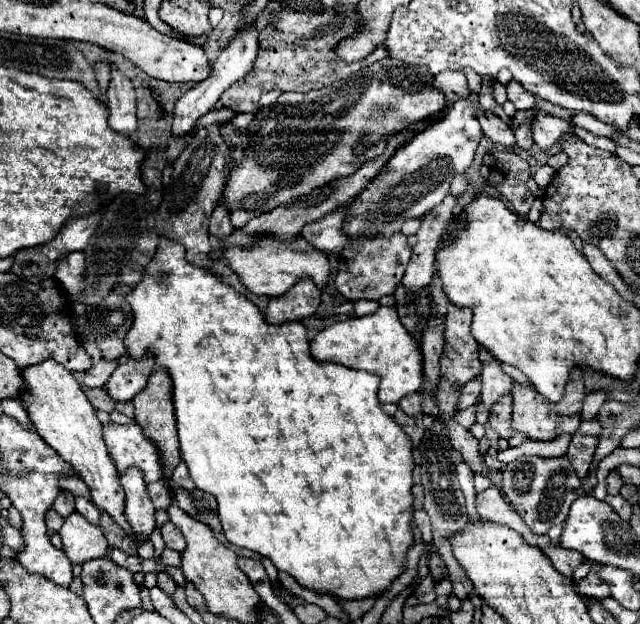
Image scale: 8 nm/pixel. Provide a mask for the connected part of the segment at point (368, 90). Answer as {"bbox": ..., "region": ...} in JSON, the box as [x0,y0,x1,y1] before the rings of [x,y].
{"bbox":[220,57,446,229],"region":[[[384,57],[374,65],[362,67],[348,79],[334,81],[334,87],[314,89],[310,93],[282,93],[276,103],[262,107],[256,113],[246,131],[238,131],[230,123],[222,125],[222,135],[232,147],[232,159],[238,163],[228,177],[220,199],[230,209],[232,225],[240,229],[250,217],[268,213],[278,205],[290,205],[292,201],[306,197],[312,189],[354,173],[364,161],[384,151],[390,135],[412,123],[422,123],[432,113],[444,109],[446,101],[442,93],[432,87],[432,81],[434,77],[430,77],[430,73],[418,65],[406,65]]]}

